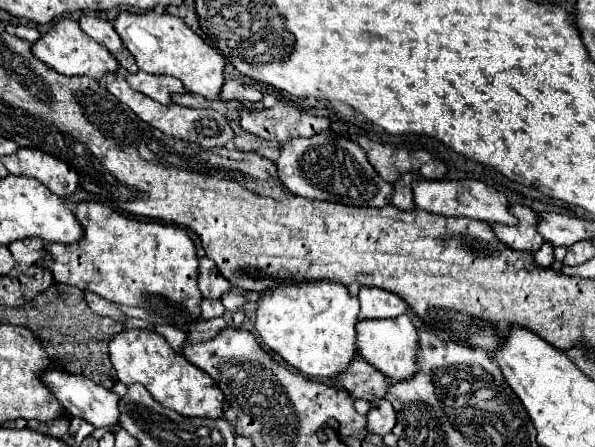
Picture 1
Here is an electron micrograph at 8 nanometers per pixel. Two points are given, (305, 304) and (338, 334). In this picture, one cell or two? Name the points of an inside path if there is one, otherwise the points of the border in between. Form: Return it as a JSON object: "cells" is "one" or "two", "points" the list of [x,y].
{"cells":"one","points":[[309,327],[334,324]]}

